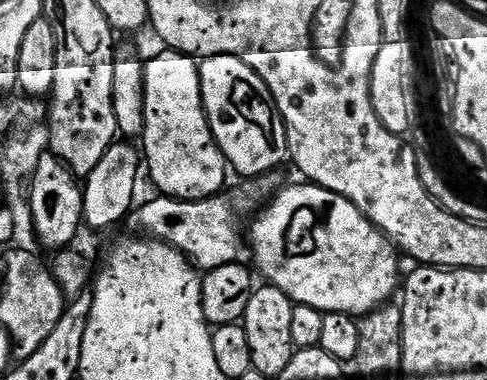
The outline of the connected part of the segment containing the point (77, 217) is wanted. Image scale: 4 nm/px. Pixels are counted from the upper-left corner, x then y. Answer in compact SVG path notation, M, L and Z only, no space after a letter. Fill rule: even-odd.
M45 155L38 163L38 169L30 182L26 205L32 210L33 231L36 240L45 249L59 251L67 248L75 239L84 220L84 191L81 182L62 162L51 155Z

